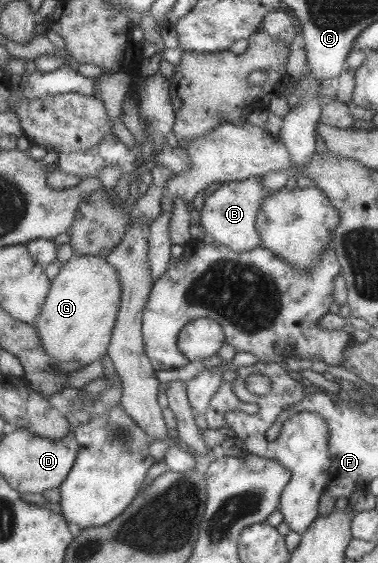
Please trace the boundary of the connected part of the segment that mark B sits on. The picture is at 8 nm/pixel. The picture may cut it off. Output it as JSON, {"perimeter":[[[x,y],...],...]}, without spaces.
{"perimeter":[[[261,176],[223,183],[204,198],[201,209],[195,214],[195,221],[205,229],[205,233],[210,235],[213,241],[229,247],[235,253],[260,246],[261,238],[255,230],[255,217],[261,201],[271,193],[267,188],[264,189],[262,183]]]}

